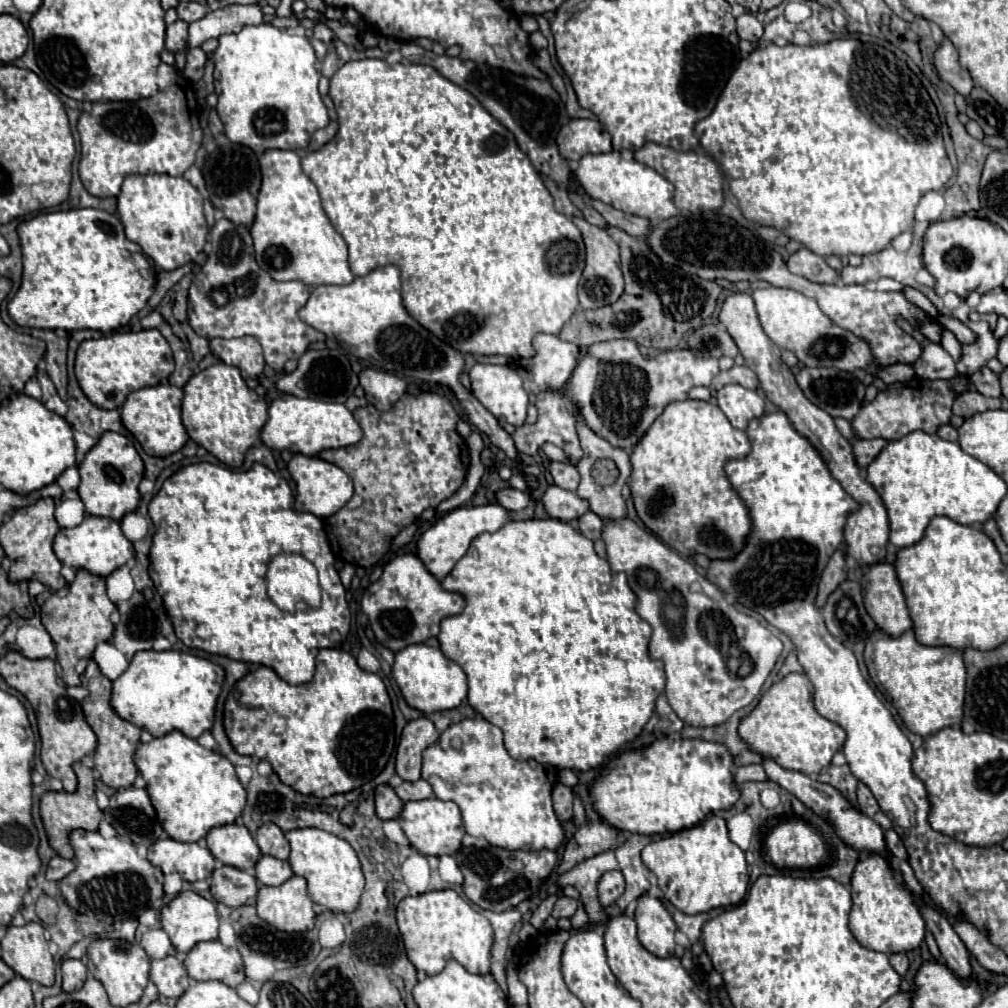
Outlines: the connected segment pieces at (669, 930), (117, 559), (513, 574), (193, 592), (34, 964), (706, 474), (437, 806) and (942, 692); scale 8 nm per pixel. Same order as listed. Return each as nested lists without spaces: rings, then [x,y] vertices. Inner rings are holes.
[[[643,893],[635,909],[637,935],[641,945],[657,957],[667,957],[675,951],[677,925],[661,899]]]
[[[85,515],[83,523],[73,527],[73,529],[61,529],[55,537],[53,551],[63,565],[87,569],[89,573],[99,575],[99,577],[107,577],[109,573],[113,573],[121,565],[127,565],[135,557],[135,547],[123,535],[119,523],[113,519],[93,517],[93,515]]]
[[[527,519],[527,521],[509,521],[509,525],[501,527],[495,533],[483,533],[479,535],[467,555],[455,565],[455,569],[443,579],[443,587],[451,591],[463,593],[467,605],[459,615],[445,617],[441,621],[441,633],[439,633],[439,645],[445,657],[453,659],[461,665],[461,669],[467,675],[469,681],[469,703],[475,711],[479,711],[489,723],[497,725],[503,731],[505,749],[513,759],[521,761],[537,761],[537,763],[549,763],[559,769],[573,769],[573,771],[589,771],[597,769],[607,763],[617,751],[621,751],[625,745],[633,743],[649,717],[655,711],[655,701],[665,689],[665,671],[661,661],[651,661],[647,645],[651,639],[651,625],[643,621],[637,613],[637,597],[631,591],[625,573],[611,575],[611,567],[607,559],[601,559],[595,549],[593,541],[575,531],[569,523],[563,523],[559,519]]]
[[[195,463],[195,465],[183,467],[181,471],[177,471],[175,475],[171,475],[163,483],[161,491],[149,503],[149,515],[151,515],[153,525],[155,525],[155,535],[153,535],[153,545],[151,545],[151,567],[149,567],[149,575],[151,575],[153,583],[155,583],[157,593],[163,597],[163,603],[165,603],[167,613],[171,617],[171,623],[175,627],[175,635],[187,647],[203,649],[203,651],[213,653],[213,655],[225,655],[225,657],[231,657],[235,661],[245,661],[245,663],[257,663],[257,665],[271,667],[283,681],[287,681],[291,685],[309,683],[313,679],[313,675],[315,675],[315,657],[317,657],[319,649],[333,647],[333,641],[329,639],[329,635],[333,631],[341,633],[341,631],[349,629],[349,621],[347,621],[349,609],[347,609],[345,589],[341,585],[339,573],[333,567],[335,559],[331,555],[331,547],[329,547],[329,541],[325,537],[323,523],[313,513],[297,513],[293,509],[293,491],[291,491],[289,483],[283,477],[273,473],[269,467],[261,465],[261,463],[255,463],[249,471],[233,471],[233,469],[227,469],[227,467],[221,467],[221,465],[213,465],[213,463]],[[279,553],[297,553],[297,555],[303,555],[305,559],[309,559],[317,567],[317,571],[319,571],[319,585],[321,585],[321,605],[317,609],[319,611],[319,619],[317,619],[317,615],[315,615],[315,621],[309,619],[309,617],[301,617],[301,613],[317,613],[315,609],[303,609],[303,611],[297,611],[297,615],[293,615],[293,613],[287,613],[287,611],[279,609],[277,605],[273,605],[273,601],[267,597],[267,587],[265,587],[265,573],[269,569],[267,565]]]
[[[27,923],[23,927],[9,927],[1,939],[1,959],[23,979],[41,985],[55,983],[55,961],[49,953],[45,929],[41,923]]]
[[[675,401],[665,407],[661,417],[649,427],[645,437],[635,445],[631,455],[631,495],[635,511],[645,527],[655,533],[665,545],[685,557],[695,553],[707,555],[709,559],[733,559],[743,551],[751,533],[751,515],[743,499],[731,487],[725,475],[725,463],[731,459],[747,457],[751,445],[747,433],[735,429],[725,413],[711,401]]]
[[[437,797],[405,803],[405,807],[399,815],[399,823],[401,823],[407,839],[411,841],[411,847],[415,847],[417,851],[421,851],[425,855],[437,855],[437,857],[453,855],[459,851],[461,841],[465,837],[465,827],[463,827],[459,807],[453,801],[441,801]]]
[[[877,629],[867,639],[865,665],[873,683],[891,697],[909,731],[927,737],[941,731],[943,727],[961,723],[965,697],[965,663],[957,649],[935,649],[921,645],[911,629],[901,637],[891,637]]]

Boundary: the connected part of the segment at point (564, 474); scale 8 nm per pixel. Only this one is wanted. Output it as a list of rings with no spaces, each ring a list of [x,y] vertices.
[[[551,461],[549,463],[549,473],[555,481],[555,485],[567,489],[567,491],[575,491],[579,485],[579,473],[575,465],[569,463],[559,463],[559,461]]]

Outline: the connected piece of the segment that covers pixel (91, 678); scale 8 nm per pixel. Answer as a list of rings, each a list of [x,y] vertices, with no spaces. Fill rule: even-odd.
[[[91,659],[87,669],[85,669],[85,679],[87,679],[87,687],[91,691],[89,697],[83,699],[83,713],[87,723],[91,725],[91,729],[97,735],[97,749],[93,753],[95,759],[95,769],[101,773],[101,781],[113,789],[121,789],[121,787],[131,787],[135,777],[137,777],[137,767],[133,763],[133,755],[135,749],[141,743],[141,729],[125,719],[121,719],[115,709],[111,707],[111,681],[99,671],[97,663]]]

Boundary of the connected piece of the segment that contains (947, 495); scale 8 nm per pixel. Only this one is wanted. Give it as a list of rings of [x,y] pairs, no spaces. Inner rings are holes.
[[[913,431],[897,441],[889,441],[885,449],[875,457],[875,461],[867,467],[867,481],[877,489],[881,495],[891,523],[889,541],[895,547],[911,547],[925,535],[929,521],[937,515],[945,515],[961,525],[981,525],[991,519],[1007,495],[1007,483],[985,463],[967,455],[959,443],[945,441],[937,435],[929,435],[925,431]]]

